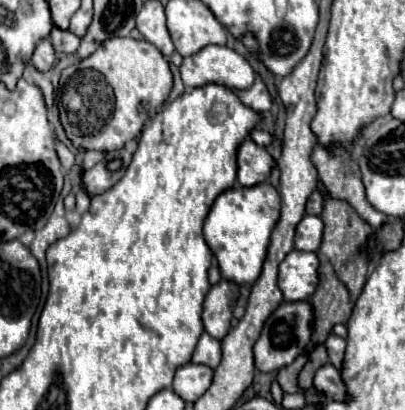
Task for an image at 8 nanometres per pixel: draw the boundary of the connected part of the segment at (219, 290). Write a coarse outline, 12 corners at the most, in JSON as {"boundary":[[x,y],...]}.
{"boundary":[[223,279],[205,297],[203,327],[217,341],[229,331],[239,287]]}

